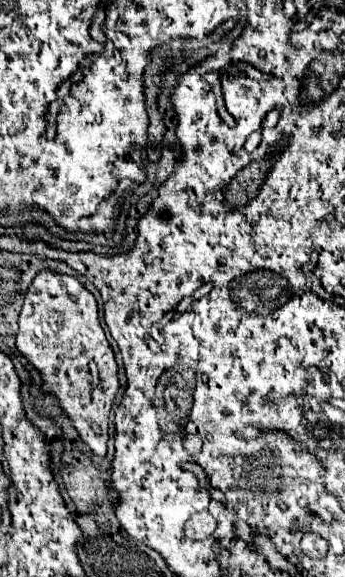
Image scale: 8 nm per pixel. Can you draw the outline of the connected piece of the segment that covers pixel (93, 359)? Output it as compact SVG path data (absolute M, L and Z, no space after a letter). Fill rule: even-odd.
M41 269L25 293L17 349L39 369L45 381L43 389L57 395L59 405L73 419L81 439L97 457L105 457L109 439L107 421L119 379L115 355L101 329L93 293L75 277Z

